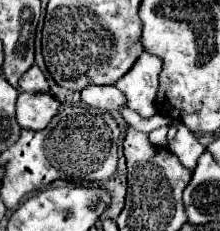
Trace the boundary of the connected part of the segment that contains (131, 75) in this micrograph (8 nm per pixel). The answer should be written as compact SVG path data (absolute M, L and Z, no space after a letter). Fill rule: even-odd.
M147 52L135 62L135 66L127 72L127 76L115 82L115 88L119 88L125 94L127 106L137 114L141 114L143 118L149 118L157 112L155 88L159 88L157 86L159 68L161 68L159 56L151 56Z

